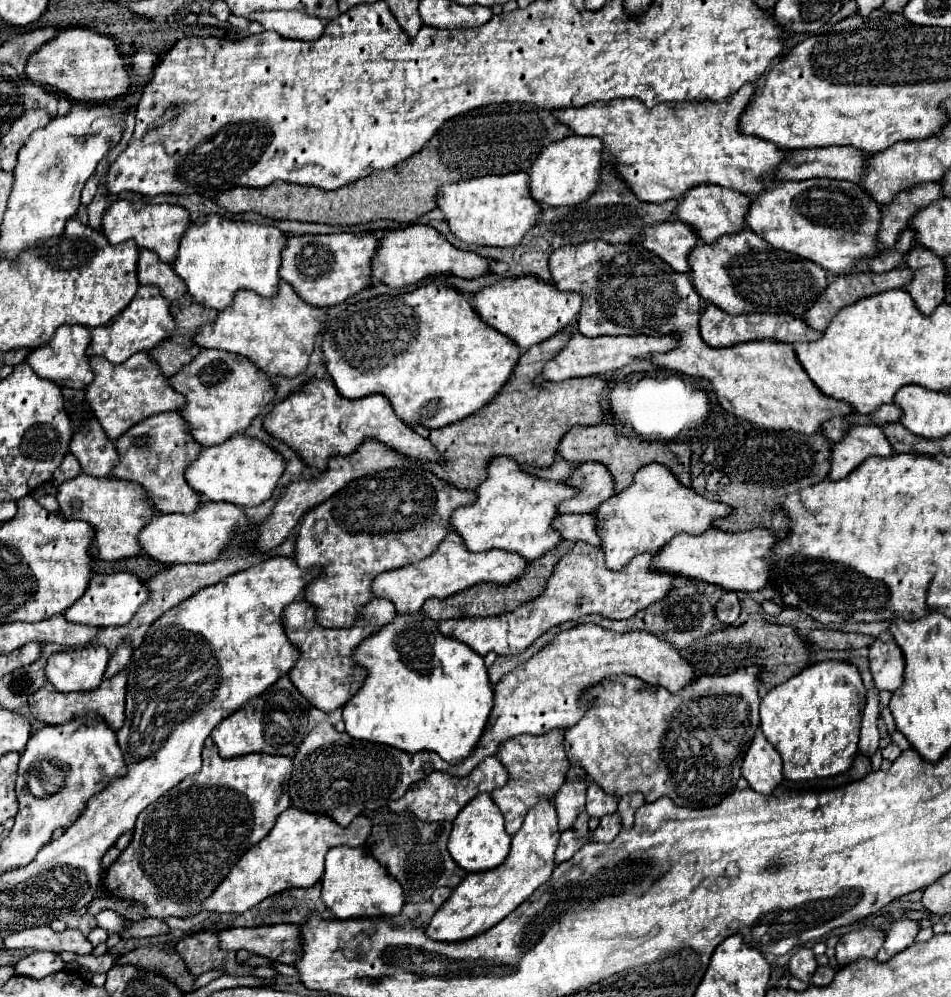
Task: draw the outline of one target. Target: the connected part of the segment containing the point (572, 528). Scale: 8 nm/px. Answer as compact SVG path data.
M557 515L551 523L555 531L567 541L587 541L595 547L599 547L599 535L595 529L595 517L585 515Z

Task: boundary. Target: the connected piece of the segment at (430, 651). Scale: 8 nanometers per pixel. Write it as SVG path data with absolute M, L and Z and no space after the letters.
M423 611L411 615L397 613L391 623L383 625L355 647L353 661L365 669L365 681L343 705L343 723L351 737L391 745L407 753L435 751L447 763L461 763L471 755L493 707L493 687L483 657L475 655L471 647L441 635L437 621L431 621Z

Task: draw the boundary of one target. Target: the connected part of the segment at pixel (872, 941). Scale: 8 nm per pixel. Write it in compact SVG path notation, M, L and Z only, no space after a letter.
M863 927L863 929L853 929L849 933L845 933L835 951L837 951L837 961L839 965L847 965L855 959L861 959L861 957L875 957L879 947L883 945L883 937L885 931L879 929L879 927Z

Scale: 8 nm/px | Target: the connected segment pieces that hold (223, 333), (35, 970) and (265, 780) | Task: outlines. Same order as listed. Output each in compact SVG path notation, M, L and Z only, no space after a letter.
M279 281L279 291L271 299L255 295L253 291L237 291L233 303L227 309L217 311L217 319L213 323L203 323L197 329L195 345L243 355L267 375L295 377L307 369L315 335L323 325L325 311L307 305L289 283Z
M31 953L23 959L19 959L13 969L15 975L23 975L23 977L33 977L33 979L43 979L55 971L61 971L65 967L65 963L55 955L55 953Z
M217 747L203 749L203 767L199 773L185 777L153 805L143 809L137 817L131 845L117 857L117 861L105 873L105 891L109 897L135 899L145 905L149 917L191 917L201 911L203 899L215 891L229 869L239 857L259 843L275 825L277 817L291 805L287 799L285 783L291 773L291 757L277 755L241 755L235 759L223 759Z

